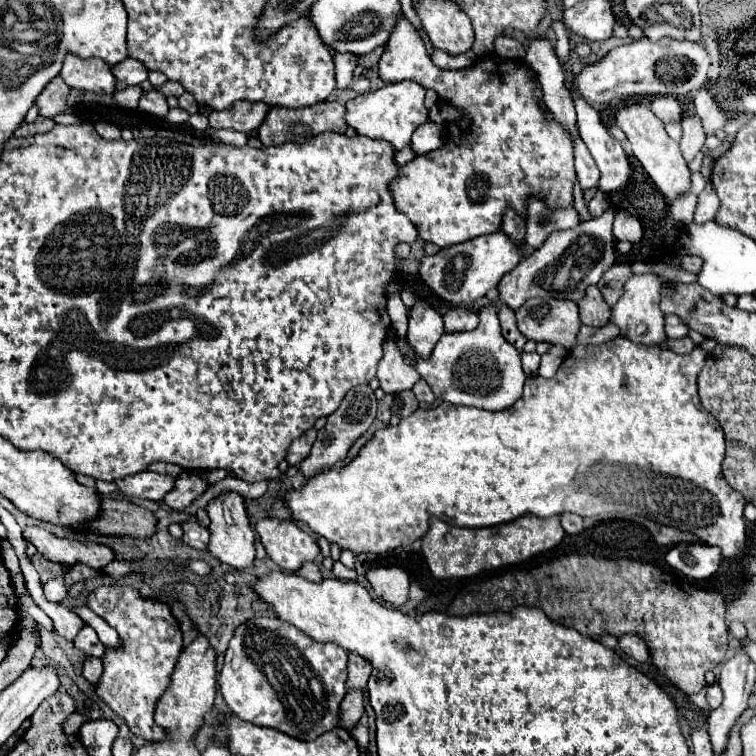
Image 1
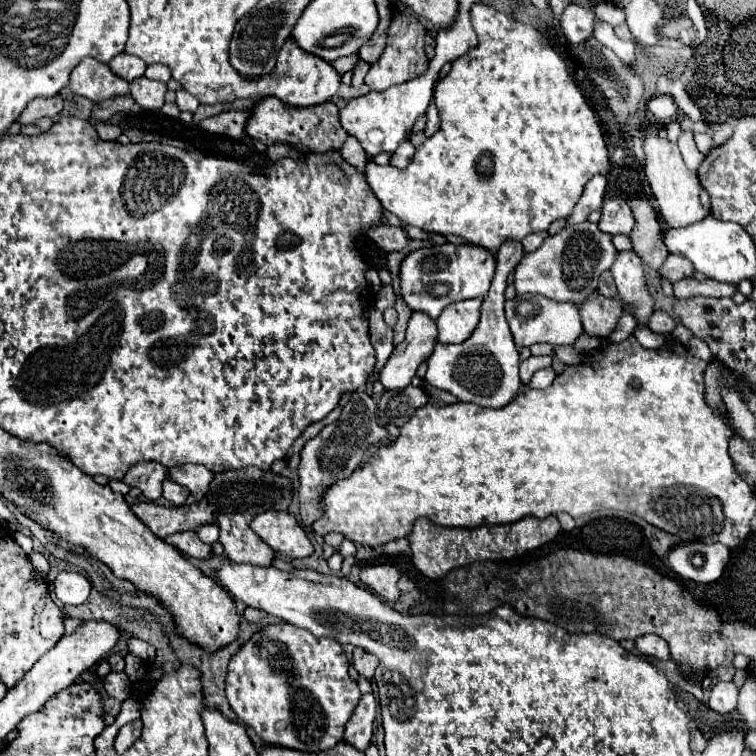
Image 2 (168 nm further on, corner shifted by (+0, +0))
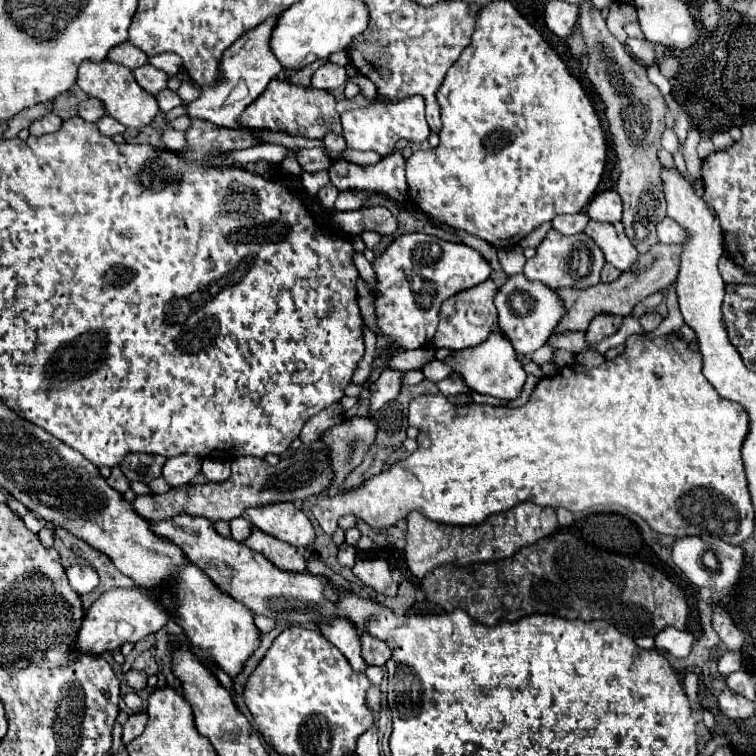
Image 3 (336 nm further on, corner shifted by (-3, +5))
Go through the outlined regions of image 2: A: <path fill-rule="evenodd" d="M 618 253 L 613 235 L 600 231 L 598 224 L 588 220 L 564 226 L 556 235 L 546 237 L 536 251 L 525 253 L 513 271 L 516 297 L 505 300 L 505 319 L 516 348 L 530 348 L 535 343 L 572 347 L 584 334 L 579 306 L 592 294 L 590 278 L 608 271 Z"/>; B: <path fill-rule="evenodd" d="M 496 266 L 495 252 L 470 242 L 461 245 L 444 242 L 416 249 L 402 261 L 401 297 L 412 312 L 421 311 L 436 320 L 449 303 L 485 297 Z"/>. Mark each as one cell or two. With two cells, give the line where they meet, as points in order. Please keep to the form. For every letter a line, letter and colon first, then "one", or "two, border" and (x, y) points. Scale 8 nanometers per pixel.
A: two, border (516, 296), (526, 293), (543, 294), (553, 300), (569, 301), (578, 306)
B: one

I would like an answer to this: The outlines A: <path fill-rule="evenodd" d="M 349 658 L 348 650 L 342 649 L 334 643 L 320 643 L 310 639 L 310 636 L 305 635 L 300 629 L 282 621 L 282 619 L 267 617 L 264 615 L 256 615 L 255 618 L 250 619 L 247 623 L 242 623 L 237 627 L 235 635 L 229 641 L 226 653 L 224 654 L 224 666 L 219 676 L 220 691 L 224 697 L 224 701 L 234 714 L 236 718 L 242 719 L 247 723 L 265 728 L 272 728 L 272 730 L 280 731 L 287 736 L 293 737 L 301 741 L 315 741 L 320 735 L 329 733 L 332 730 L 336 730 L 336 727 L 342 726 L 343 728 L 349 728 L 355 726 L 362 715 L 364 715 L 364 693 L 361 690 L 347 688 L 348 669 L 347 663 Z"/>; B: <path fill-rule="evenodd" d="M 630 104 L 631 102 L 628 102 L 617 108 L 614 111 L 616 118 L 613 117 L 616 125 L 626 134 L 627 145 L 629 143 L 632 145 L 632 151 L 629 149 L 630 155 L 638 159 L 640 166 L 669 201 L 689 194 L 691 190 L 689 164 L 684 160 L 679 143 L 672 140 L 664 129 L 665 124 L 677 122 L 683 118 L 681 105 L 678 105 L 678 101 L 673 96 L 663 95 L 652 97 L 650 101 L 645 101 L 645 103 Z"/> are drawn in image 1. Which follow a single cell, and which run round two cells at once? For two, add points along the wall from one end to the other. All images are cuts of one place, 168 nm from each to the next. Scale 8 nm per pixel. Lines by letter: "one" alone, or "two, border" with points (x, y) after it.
A: two, border (347, 688), (339, 710), (341, 725)
B: two, border (648, 102), (649, 109), (664, 124)

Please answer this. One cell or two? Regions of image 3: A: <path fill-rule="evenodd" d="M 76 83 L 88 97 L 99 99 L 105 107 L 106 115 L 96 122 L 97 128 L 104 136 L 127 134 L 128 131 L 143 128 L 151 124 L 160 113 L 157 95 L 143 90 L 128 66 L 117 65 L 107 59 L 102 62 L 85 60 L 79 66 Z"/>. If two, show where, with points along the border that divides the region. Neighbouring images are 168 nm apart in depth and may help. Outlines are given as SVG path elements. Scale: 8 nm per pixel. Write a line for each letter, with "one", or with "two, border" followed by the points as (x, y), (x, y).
A: two, border (106, 115), (114, 117), (127, 131)

